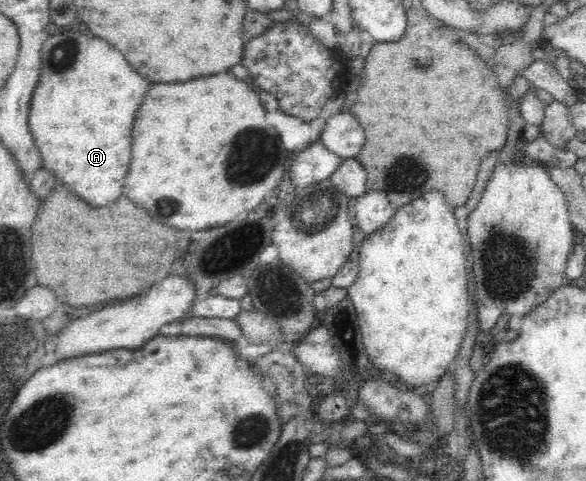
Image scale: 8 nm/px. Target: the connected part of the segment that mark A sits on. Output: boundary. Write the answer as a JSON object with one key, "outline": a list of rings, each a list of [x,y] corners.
{"outline":[[[76,27],[61,29],[48,36],[41,49],[41,64],[40,77],[29,101],[27,122],[41,157],[42,168],[62,181],[64,187],[78,199],[92,207],[106,207],[122,193],[130,163],[134,113],[150,83],[134,73],[124,57],[106,41],[88,33],[81,34]]]}

